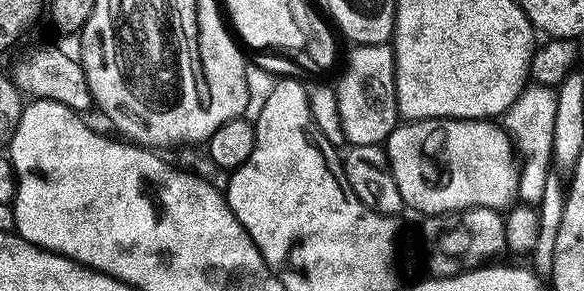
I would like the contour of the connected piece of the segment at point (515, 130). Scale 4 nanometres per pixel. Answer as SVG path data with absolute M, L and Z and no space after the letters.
M530 84L520 92L518 99L506 109L504 115L505 129L516 139L516 146L521 155L523 152L526 156L526 164L524 162L521 165L518 182L518 195L526 204L540 202L544 193L545 178L552 173L557 100L558 92L555 87Z

